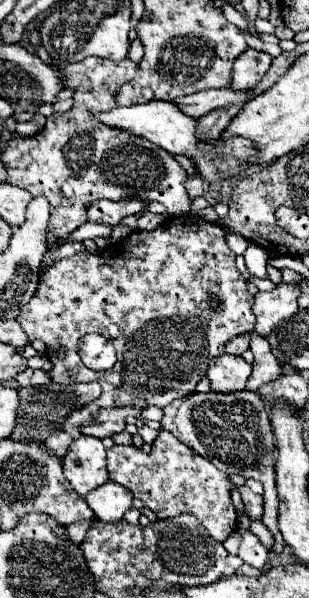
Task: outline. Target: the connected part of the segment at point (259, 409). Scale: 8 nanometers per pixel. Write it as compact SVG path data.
M239 390L231 394L221 392L195 392L187 398L179 400L173 410L173 422L171 422L171 404L163 408L163 420L161 428L169 430L179 438L183 444L191 446L195 452L203 454L205 458L211 458L219 470L227 474L241 474L245 478L259 480L263 484L264 514L263 524L273 532L275 544L273 550L283 550L283 538L278 528L279 499L275 482L275 434L271 428L269 412L259 398L257 392L251 390Z

